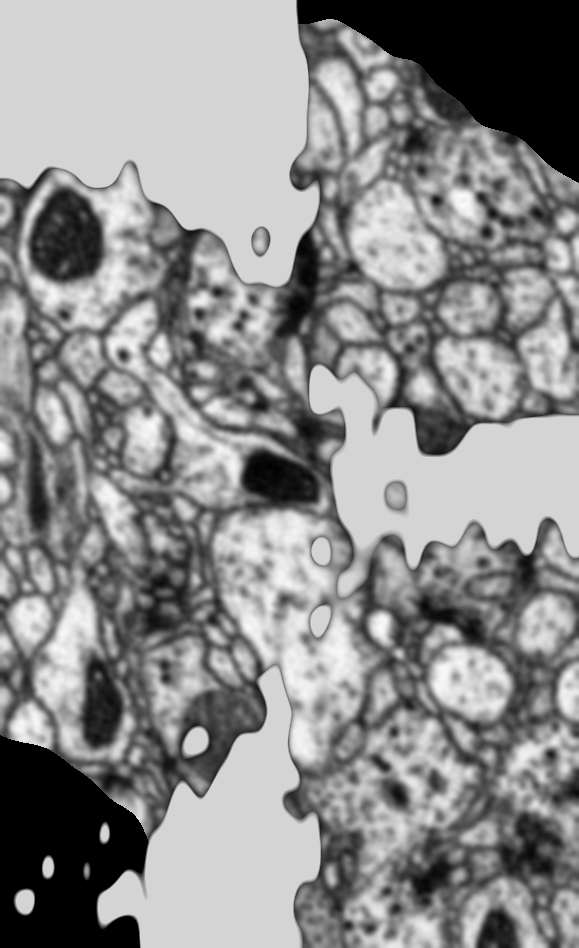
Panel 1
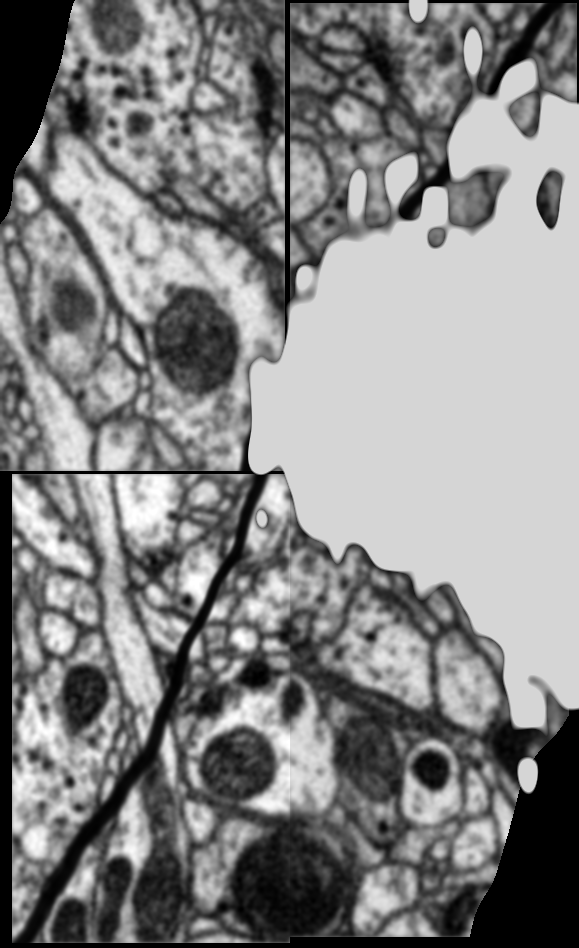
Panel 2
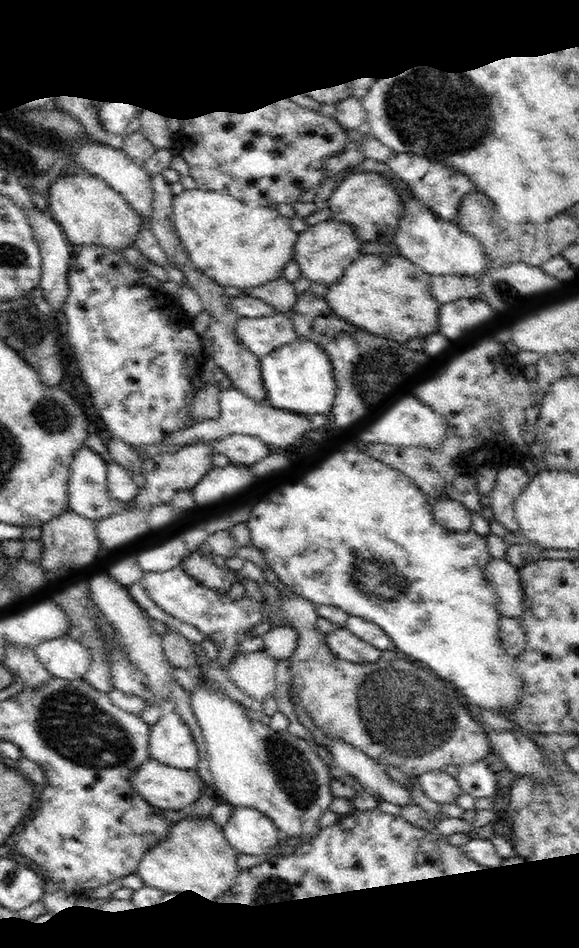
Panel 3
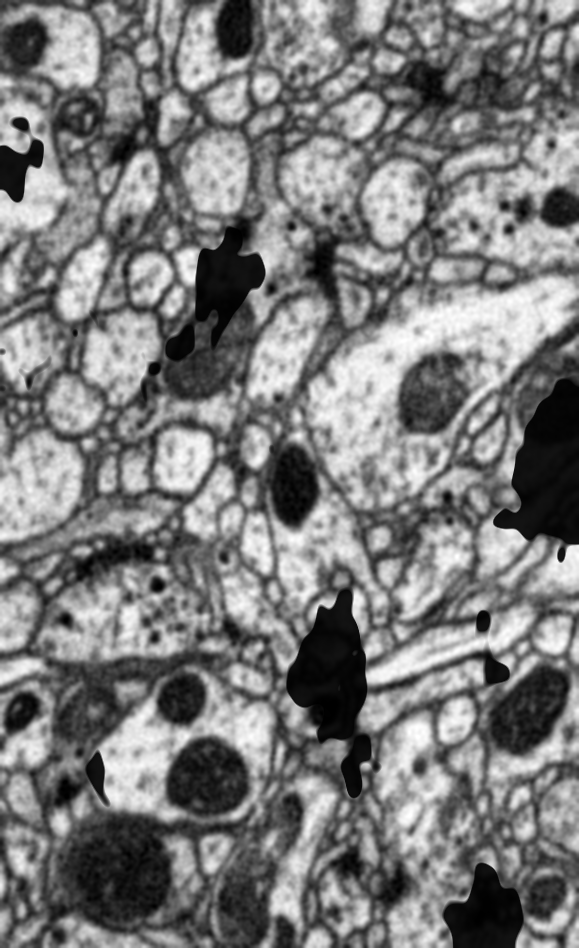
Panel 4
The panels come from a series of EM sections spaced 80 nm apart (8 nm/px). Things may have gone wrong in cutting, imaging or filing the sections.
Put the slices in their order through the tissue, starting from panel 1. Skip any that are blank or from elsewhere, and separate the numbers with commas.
1, 3, 4, 2

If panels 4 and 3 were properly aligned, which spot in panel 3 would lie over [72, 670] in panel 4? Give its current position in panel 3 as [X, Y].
[61, 300]

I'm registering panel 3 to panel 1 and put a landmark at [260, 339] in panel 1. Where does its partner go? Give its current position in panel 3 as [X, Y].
[190, 406]

